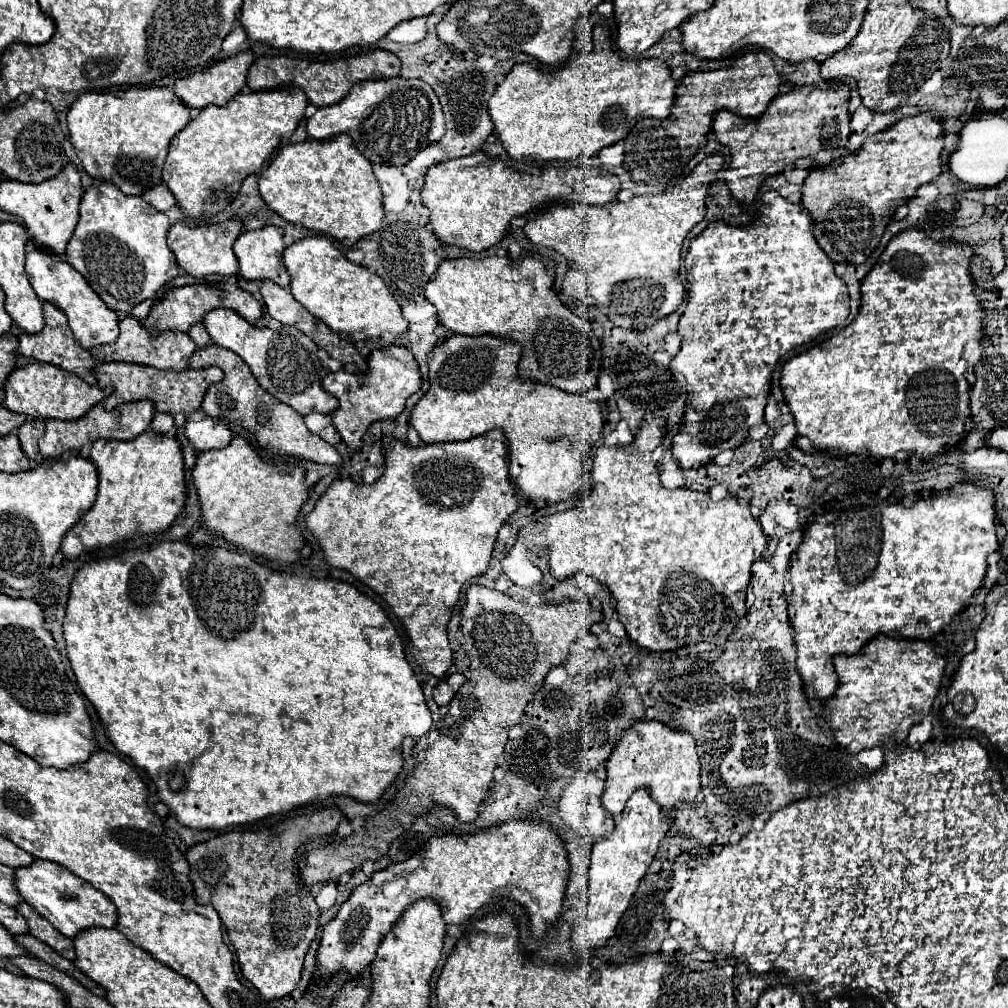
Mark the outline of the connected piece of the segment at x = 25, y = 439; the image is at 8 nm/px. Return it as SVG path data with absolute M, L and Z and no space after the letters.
M34 419L34 421L26 421L20 431L18 431L18 439L22 445L22 451L26 453L28 459L36 459L38 457L38 439L44 435L44 419Z

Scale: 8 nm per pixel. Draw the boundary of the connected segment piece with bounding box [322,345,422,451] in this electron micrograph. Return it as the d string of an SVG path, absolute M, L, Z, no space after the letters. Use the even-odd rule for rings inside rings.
M398 345L372 351L372 371L366 375L352 375L340 369L338 373L328 373L322 379L322 387L340 401L340 407L332 413L332 423L352 451L360 449L362 437L372 423L396 419L404 411L406 399L420 389L420 383L420 369L414 355L406 347Z

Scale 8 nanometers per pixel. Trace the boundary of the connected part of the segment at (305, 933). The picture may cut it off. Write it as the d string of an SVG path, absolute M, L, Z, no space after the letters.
M336 807L320 809L310 815L290 817L274 827L264 827L258 831L228 831L210 841L198 843L186 853L190 865L190 883L194 887L194 897L200 905L212 905L222 923L228 929L230 941L236 947L238 963L242 975L260 991L264 1001L282 999L292 993L300 981L304 955L316 935L320 909L310 893L310 889L300 881L298 871L298 849L308 841L318 841L330 837L336 831L342 813Z

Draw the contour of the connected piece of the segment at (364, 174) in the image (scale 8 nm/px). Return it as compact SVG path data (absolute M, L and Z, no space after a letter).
M336 135L326 141L308 139L302 143L282 147L280 153L270 161L270 165L262 169L258 177L258 189L268 207L276 211L282 219L294 225L302 225L306 229L328 233L344 247L354 247L358 239L382 227L384 211L382 211L380 185L372 173L370 161L364 159L364 155L360 155L360 151L354 147L348 135Z

